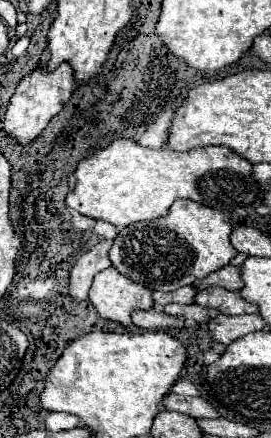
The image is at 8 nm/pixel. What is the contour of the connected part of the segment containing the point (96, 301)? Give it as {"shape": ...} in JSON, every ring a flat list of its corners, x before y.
{"shape":[[109,267,95,275,89,301,95,305,103,319,131,327,131,313,141,309,147,311,153,307,151,291,143,285,133,283,129,277,117,273,115,267]]}

